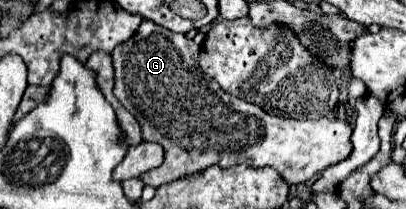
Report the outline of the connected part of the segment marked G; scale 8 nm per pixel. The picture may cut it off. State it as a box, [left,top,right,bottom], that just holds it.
[113,19,351,187]

